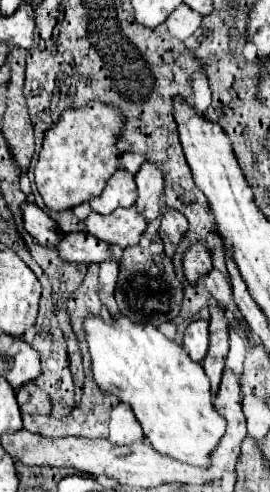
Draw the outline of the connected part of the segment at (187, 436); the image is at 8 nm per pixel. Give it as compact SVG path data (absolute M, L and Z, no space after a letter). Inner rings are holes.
M120 316L108 326L102 318L88 318L84 322L86 342L92 356L92 372L94 380L102 390L116 394L122 402L128 402L144 428L150 444L170 458L176 458L186 464L194 464L200 468L208 468L212 464L210 456L226 432L226 420L218 414L210 394L210 382L204 374L202 366L184 352L184 348L164 334L160 334L152 324L134 324L126 316Z

